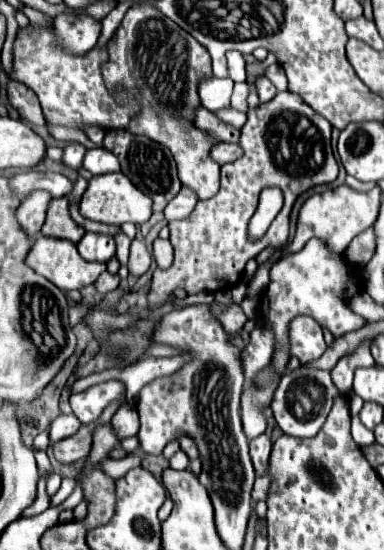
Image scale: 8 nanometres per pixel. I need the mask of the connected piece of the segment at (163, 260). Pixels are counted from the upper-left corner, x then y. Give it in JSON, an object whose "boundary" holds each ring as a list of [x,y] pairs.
{"boundary":[[[156,239],[152,257],[156,259],[160,269],[166,269],[168,265],[172,265],[172,245],[170,245],[170,241],[168,239]]]}

